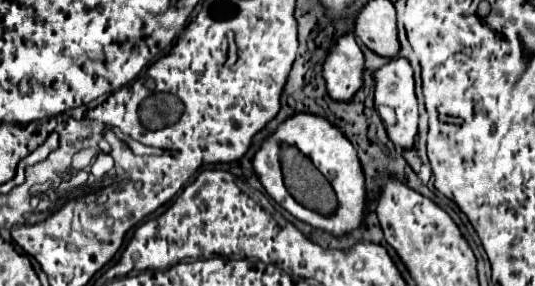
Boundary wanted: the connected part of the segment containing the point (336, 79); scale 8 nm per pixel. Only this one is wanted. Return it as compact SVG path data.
M351 32L339 36L323 62L323 78L327 92L335 100L351 100L361 88L363 52Z

